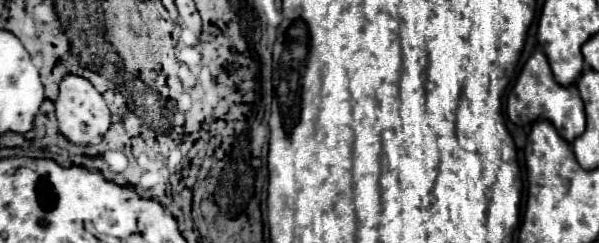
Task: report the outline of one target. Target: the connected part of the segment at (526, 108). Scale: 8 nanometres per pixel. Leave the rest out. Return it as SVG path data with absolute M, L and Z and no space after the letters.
M535 51L523 65L523 71L517 77L517 83L513 87L513 95L511 99L507 99L507 115L515 125L525 125L537 119L547 119L555 125L559 135L569 143L579 133L583 133L583 101L579 101L579 91L575 89L575 85L563 87L555 81L543 51Z

